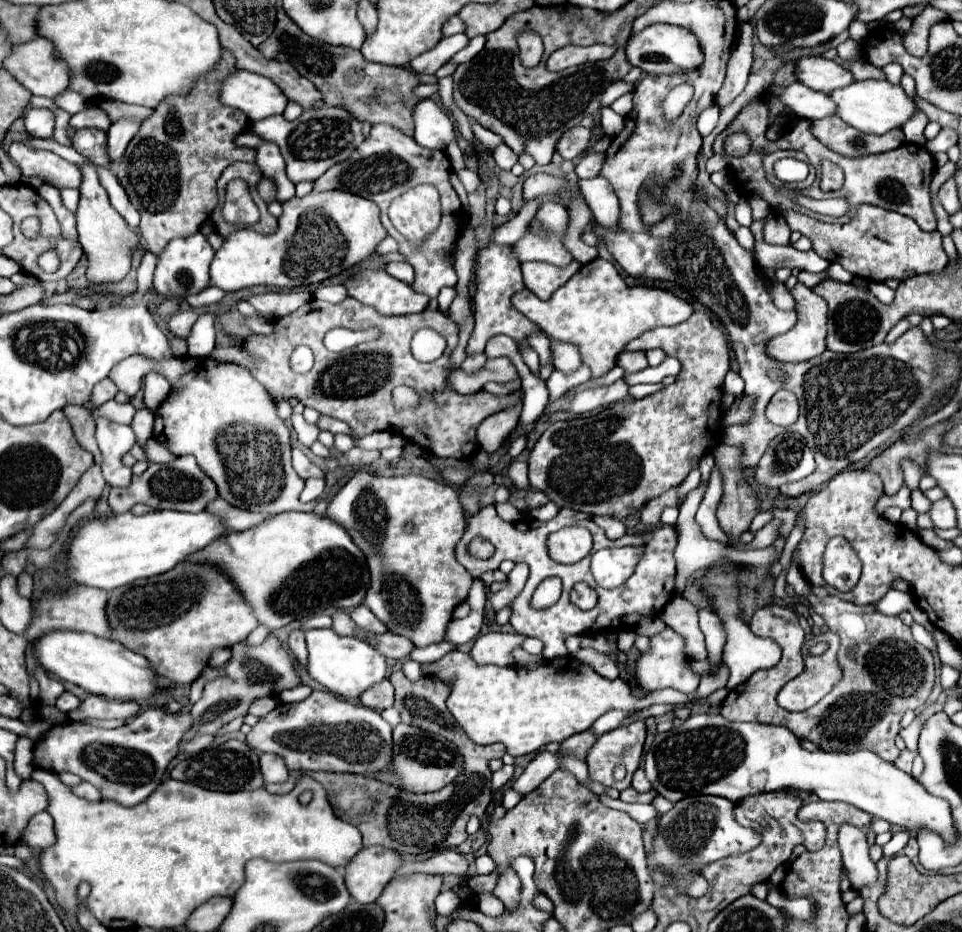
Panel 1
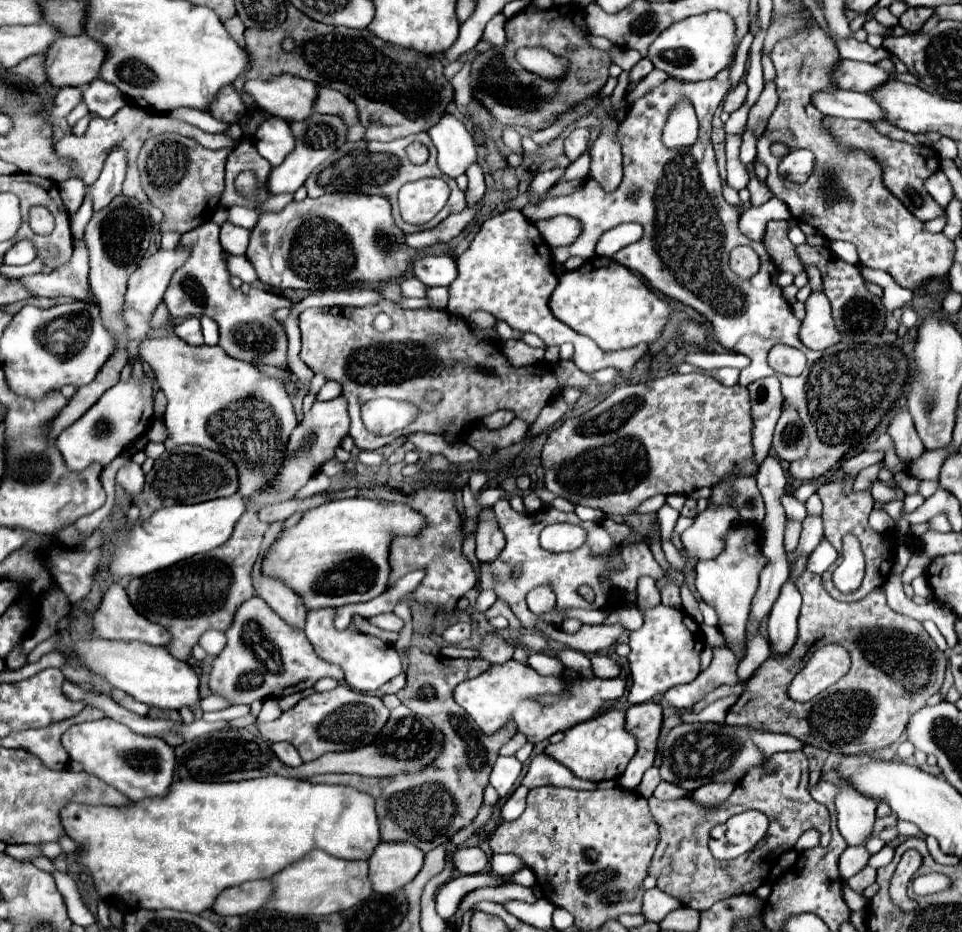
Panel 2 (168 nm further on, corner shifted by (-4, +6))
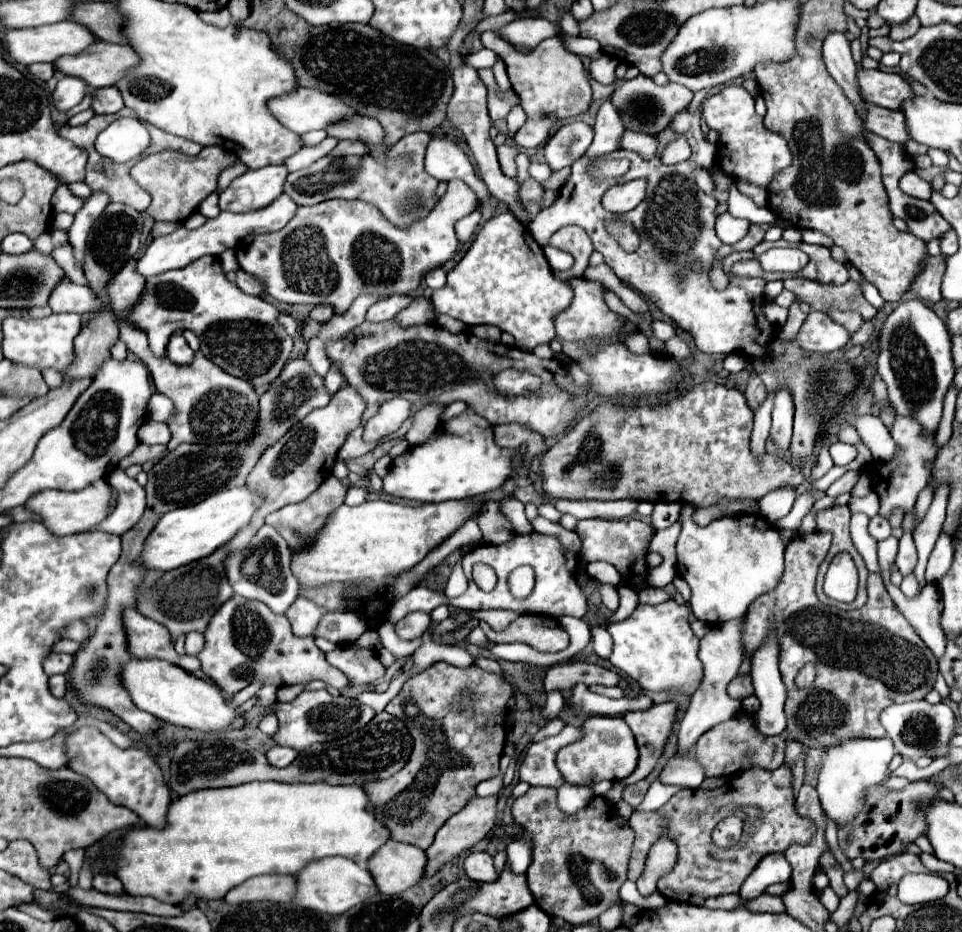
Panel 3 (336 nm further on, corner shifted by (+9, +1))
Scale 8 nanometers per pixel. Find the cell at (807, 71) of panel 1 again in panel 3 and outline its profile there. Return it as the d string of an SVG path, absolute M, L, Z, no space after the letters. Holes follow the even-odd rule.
M860 69L858 83L866 101L898 111L906 101L914 99L910 83L898 73L882 73L878 69Z

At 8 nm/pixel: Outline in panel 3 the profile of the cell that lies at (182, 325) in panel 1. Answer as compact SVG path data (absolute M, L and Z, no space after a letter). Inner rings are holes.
M176 333L170 337L170 343L168 343L168 359L176 365L190 365L192 359L194 359L194 351L188 347L186 339Z

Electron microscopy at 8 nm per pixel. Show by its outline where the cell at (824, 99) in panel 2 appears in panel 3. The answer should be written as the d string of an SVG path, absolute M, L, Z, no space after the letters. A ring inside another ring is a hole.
M872 103L866 105L866 119L864 119L864 129L870 133L876 133L888 141L904 145L910 139L908 127L906 127L906 117L900 111L876 107Z

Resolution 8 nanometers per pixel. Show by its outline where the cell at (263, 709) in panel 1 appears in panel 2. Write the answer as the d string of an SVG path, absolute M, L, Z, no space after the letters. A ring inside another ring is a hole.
M265 700L263 710L261 710L261 714L259 714L259 720L271 722L271 720L277 720L279 716L281 716L281 708L279 708L277 700Z

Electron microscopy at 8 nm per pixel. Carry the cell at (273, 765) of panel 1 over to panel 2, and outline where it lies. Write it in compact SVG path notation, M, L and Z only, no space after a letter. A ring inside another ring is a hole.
M275 742L275 744L271 746L271 750L273 750L275 756L277 756L285 766L289 766L289 768L297 768L297 766L303 764L301 758L299 758L299 752L297 752L295 746L291 746L289 742Z

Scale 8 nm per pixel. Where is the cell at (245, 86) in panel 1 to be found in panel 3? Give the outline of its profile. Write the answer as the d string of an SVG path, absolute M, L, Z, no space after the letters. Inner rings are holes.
M306 87L296 89L292 95L272 99L268 107L272 107L272 115L276 115L284 127L298 135L314 129L328 129L330 125L356 115L356 109L346 105L336 95Z

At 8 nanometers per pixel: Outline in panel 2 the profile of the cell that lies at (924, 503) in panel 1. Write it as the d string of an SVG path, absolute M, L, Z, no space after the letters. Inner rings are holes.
M901 472L895 474L895 480L897 480L899 488L901 488L905 494L917 494L917 492L919 492L919 482L921 482L921 480L917 480L917 478L913 478L913 476L903 476Z

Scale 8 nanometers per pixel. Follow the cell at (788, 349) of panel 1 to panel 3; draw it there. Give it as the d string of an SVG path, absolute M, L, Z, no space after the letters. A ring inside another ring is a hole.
M810 311L808 319L798 331L796 343L814 353L832 353L846 347L850 341L850 333L836 321L832 321L822 311Z

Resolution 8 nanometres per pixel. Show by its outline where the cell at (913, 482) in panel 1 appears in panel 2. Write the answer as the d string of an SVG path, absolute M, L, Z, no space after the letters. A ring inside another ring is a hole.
M901 410L901 414L897 414L891 422L891 426L887 428L889 436L895 442L895 452L897 456L905 462L905 466L909 468L917 458L921 458L921 454L925 452L923 442L919 440L911 414L907 410Z

